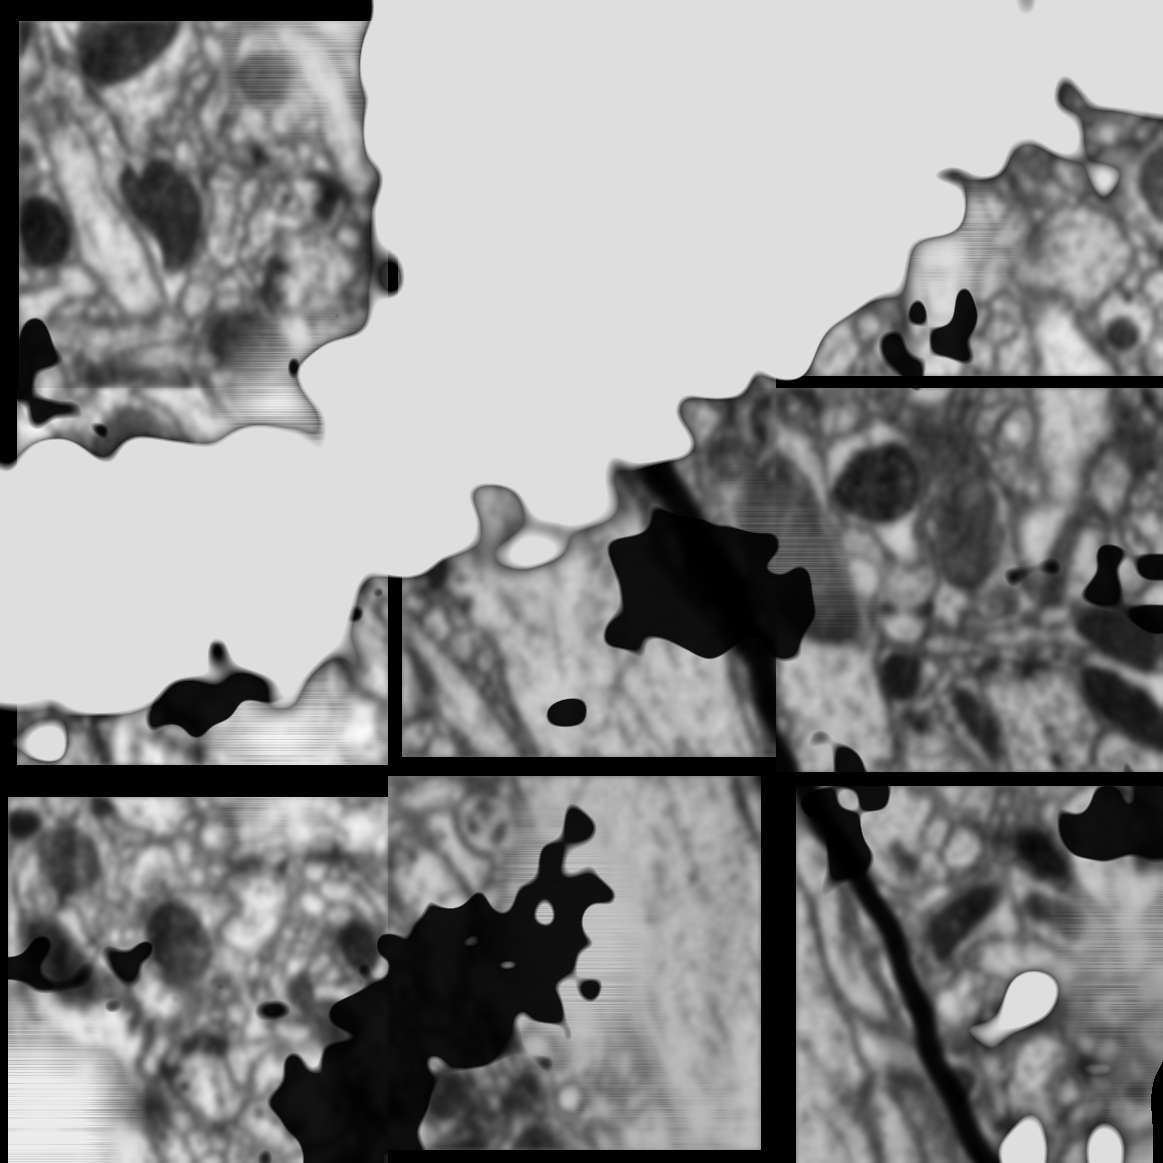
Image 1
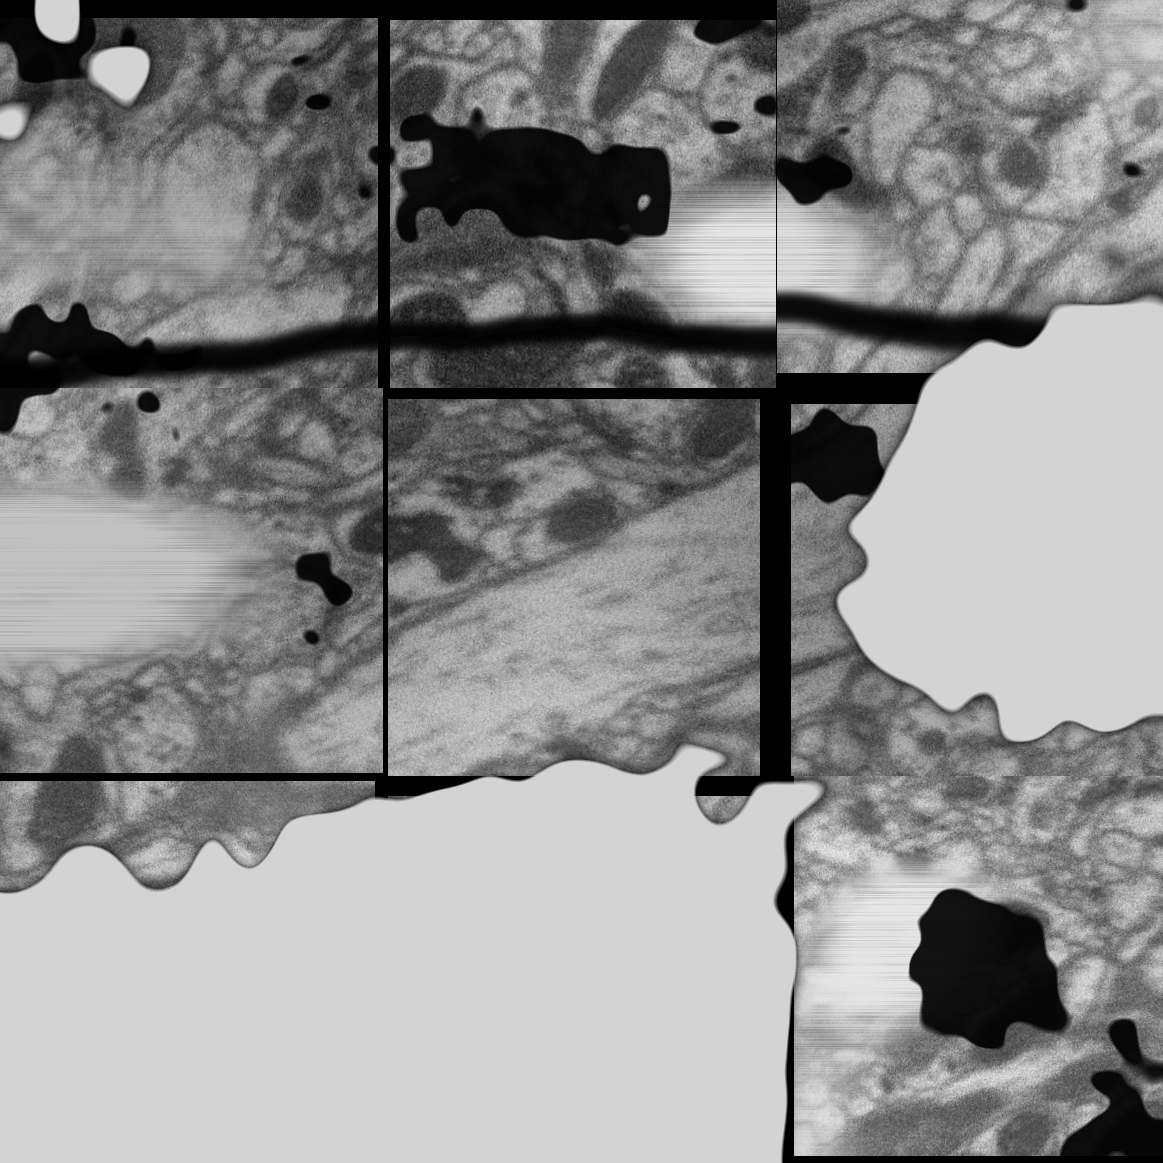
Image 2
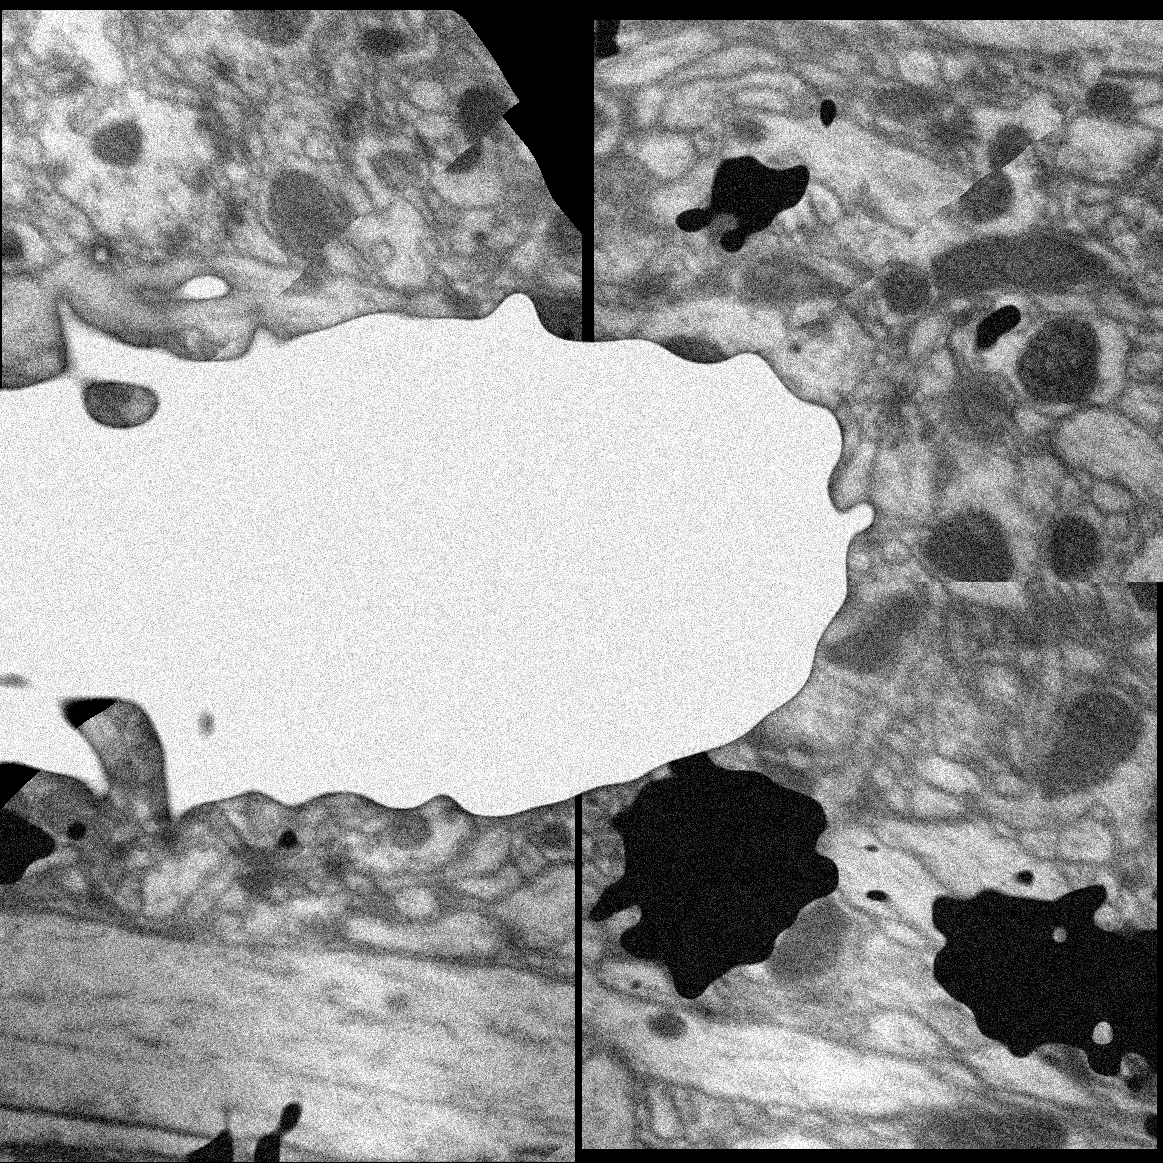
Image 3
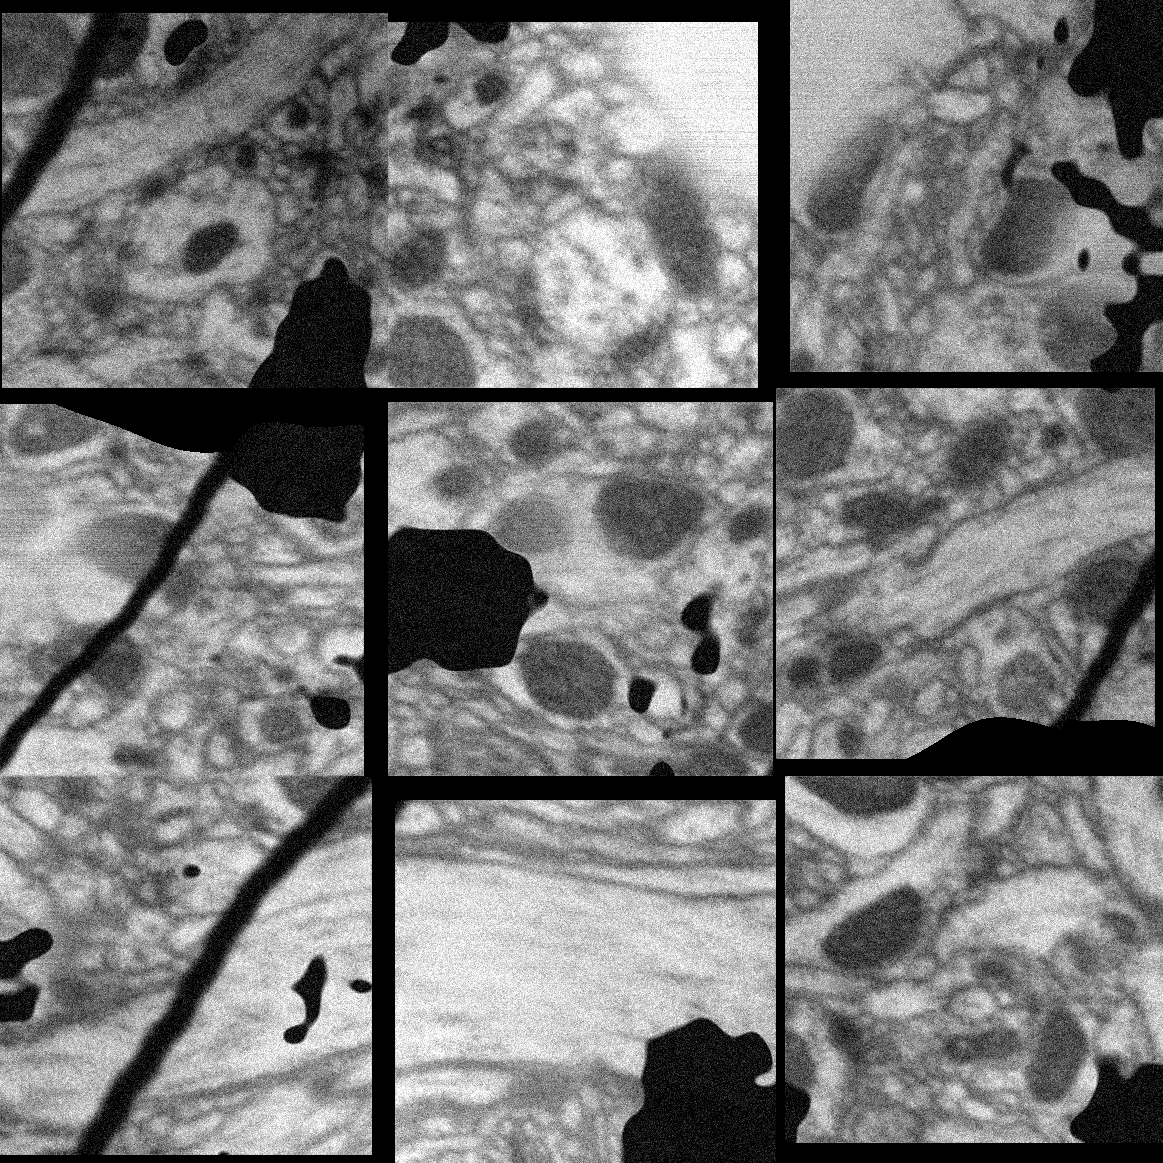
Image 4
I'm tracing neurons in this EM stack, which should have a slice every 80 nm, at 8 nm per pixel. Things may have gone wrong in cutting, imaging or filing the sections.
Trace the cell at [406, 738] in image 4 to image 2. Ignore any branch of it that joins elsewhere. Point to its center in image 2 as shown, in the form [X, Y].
[312, 442]

